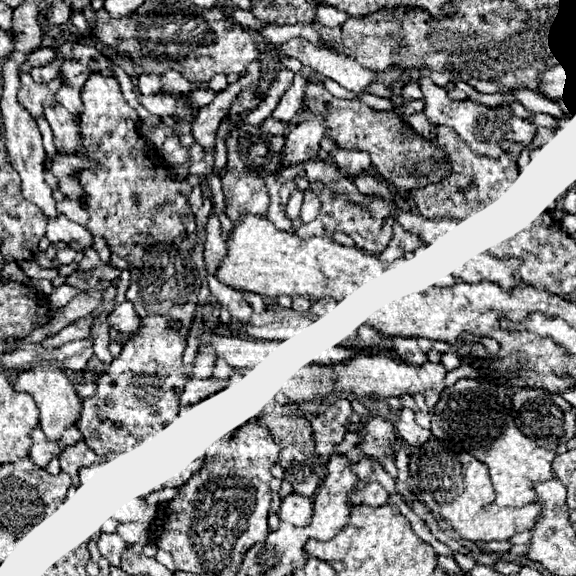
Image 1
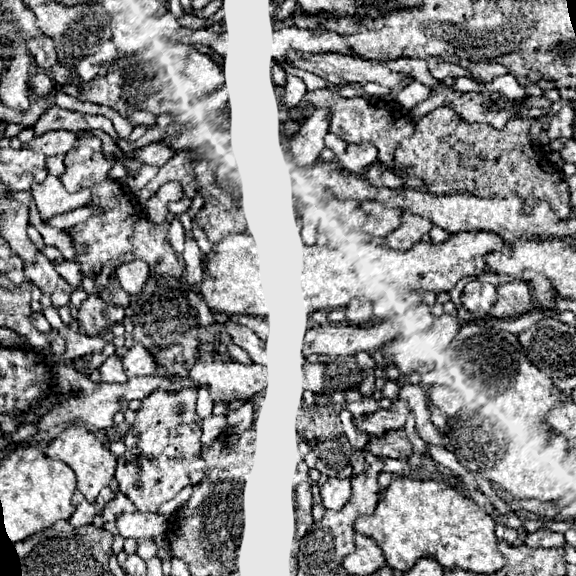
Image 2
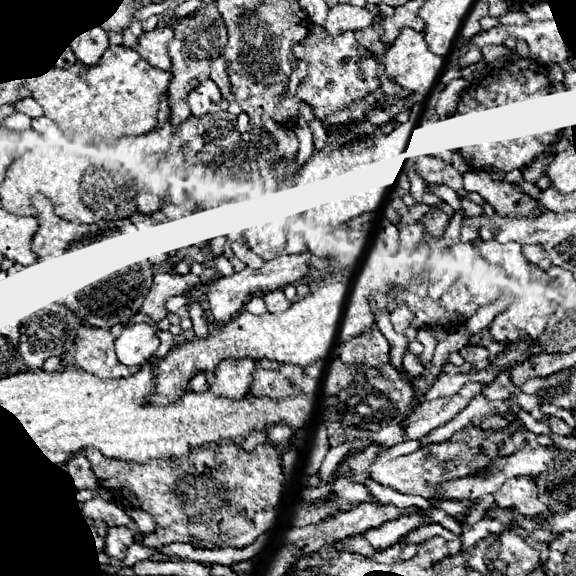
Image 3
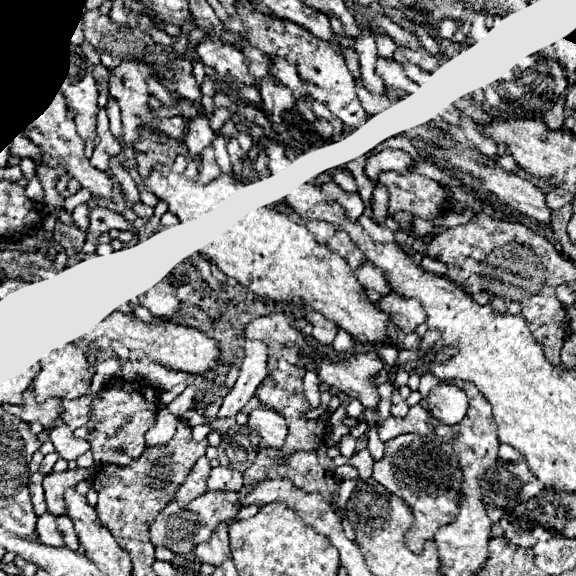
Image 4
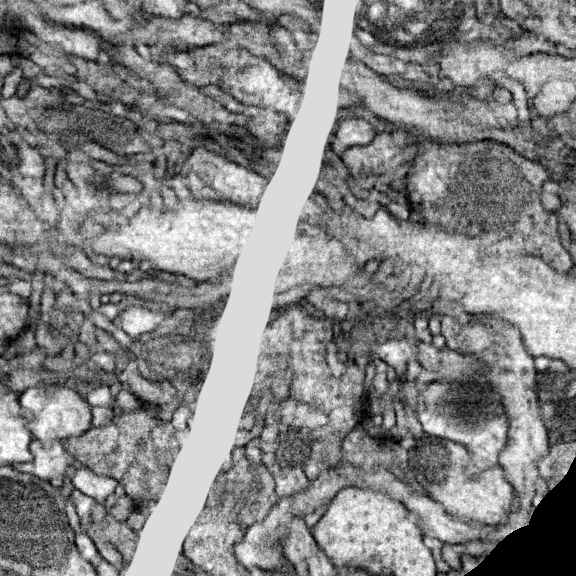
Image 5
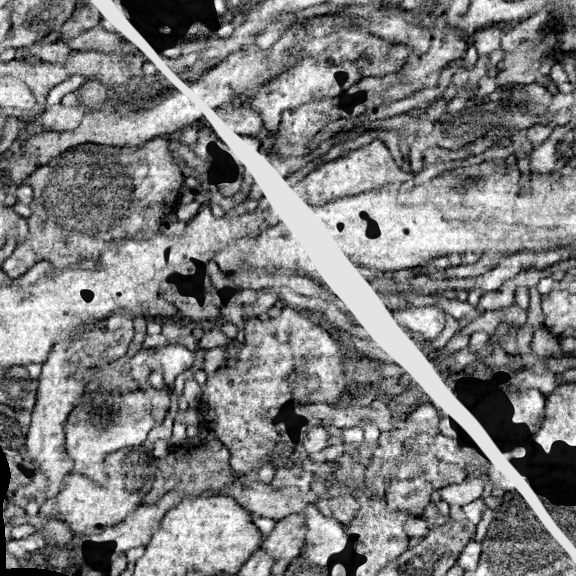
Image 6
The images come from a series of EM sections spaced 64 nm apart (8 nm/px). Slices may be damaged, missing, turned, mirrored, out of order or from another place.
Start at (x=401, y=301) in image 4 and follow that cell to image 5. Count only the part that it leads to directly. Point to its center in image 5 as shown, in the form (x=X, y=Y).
(x=403, y=282)

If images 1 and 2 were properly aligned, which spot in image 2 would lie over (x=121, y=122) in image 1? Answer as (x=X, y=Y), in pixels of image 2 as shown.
(x=102, y=174)

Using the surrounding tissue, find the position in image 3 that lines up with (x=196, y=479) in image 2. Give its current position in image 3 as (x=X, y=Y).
(x=301, y=80)

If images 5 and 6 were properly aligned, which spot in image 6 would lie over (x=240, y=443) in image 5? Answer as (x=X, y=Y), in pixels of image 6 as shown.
(x=349, y=440)

